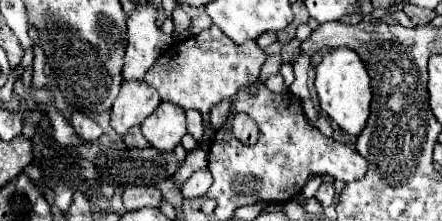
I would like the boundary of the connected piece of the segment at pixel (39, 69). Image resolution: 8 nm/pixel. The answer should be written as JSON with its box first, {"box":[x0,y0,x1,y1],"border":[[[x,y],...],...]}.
{"box":[32,44,48,88],"border":[[[33,44],[34,60],[33,60],[33,75],[32,82],[38,88],[46,87],[48,84],[48,78],[45,74],[45,56],[40,46]]]}

